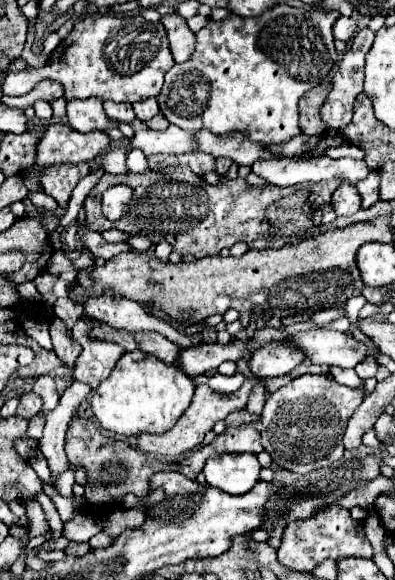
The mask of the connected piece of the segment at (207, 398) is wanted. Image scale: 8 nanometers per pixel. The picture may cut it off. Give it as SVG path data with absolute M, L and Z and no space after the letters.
M246 380L242 384L242 388L238 392L232 392L232 394L220 394L220 392L214 392L210 386L202 384L202 386L196 386L194 390L194 396L192 396L192 404L190 408L180 416L180 420L176 422L176 426L164 434L144 434L138 438L138 450L142 452L148 452L148 454L162 454L162 456L178 456L178 454L184 454L188 450L192 450L194 446L198 446L206 432L212 430L212 426L218 422L218 420L224 420L228 414L236 412L236 410L242 410L248 402L248 394L250 394L250 388L252 388L252 382Z

